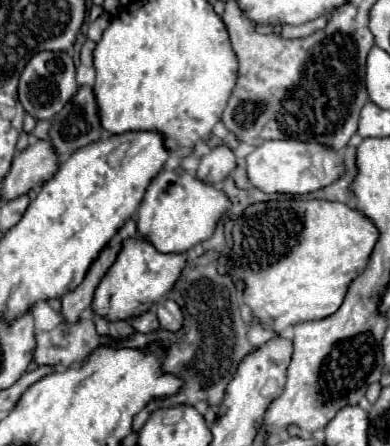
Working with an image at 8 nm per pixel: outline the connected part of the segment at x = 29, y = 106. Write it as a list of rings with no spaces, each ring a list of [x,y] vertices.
[[[39,52],[27,62],[19,78],[19,102],[35,120],[51,120],[51,116],[55,116],[55,112],[59,112],[59,108],[71,100],[77,88],[75,66],[67,52]]]

